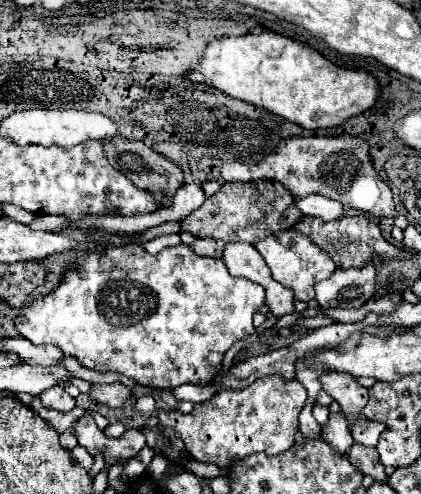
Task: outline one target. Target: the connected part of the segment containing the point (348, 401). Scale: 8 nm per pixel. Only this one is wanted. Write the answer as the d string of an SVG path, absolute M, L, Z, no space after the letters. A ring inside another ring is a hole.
M328 371L320 377L322 389L340 403L342 411L350 421L360 415L360 409L368 403L368 389L364 389L352 375Z

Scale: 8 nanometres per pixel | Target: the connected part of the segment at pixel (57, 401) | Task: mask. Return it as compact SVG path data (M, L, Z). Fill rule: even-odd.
M64 387L60 389L48 389L44 393L38 395L38 399L42 401L44 407L50 407L50 409L56 409L56 411L70 411L74 409L74 399L64 391Z

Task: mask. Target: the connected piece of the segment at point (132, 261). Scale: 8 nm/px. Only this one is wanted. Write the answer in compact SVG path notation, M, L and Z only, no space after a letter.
M128 245L128 247L108 247L104 251L86 251L78 263L74 265L74 269L68 269L64 273L62 283L50 291L48 295L36 299L34 303L30 303L28 307L22 307L18 317L14 319L18 333L28 339L34 345L42 345L42 343L52 343L56 347L62 349L64 355L76 357L78 363L82 367L90 367L96 371L114 371L114 373L122 373L134 381L138 381L144 387L156 387L156 389L174 389L178 385L184 383L198 383L198 385L206 385L210 383L216 373L222 367L222 357L224 353L240 339L244 339L246 335L254 335L256 329L252 325L252 315L264 305L264 289L244 277L232 277L224 265L222 259L212 259L212 257L200 257L192 251L192 247L188 245L176 245L176 247L166 247L162 249L158 255L150 255L144 251L144 247L140 245Z

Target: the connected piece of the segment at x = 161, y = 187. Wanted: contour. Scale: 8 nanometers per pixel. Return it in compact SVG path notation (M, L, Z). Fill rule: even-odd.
M116 137L112 141L104 141L102 145L104 145L104 153L106 153L110 165L116 167L120 173L124 173L134 185L148 189L148 191L154 191L156 197L160 197L160 207L164 207L170 199L173 199L172 193L176 193L176 189L184 183L182 171L170 159L154 153L142 141L130 141L124 137Z

